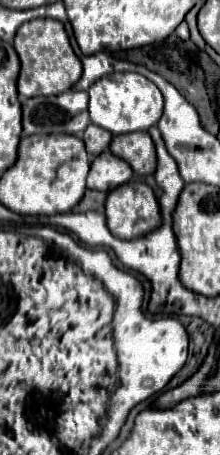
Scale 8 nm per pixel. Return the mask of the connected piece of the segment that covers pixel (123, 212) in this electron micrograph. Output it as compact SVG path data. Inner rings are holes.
M140 179L116 187L106 199L106 221L112 235L120 239L138 239L162 223L160 205L148 185Z

